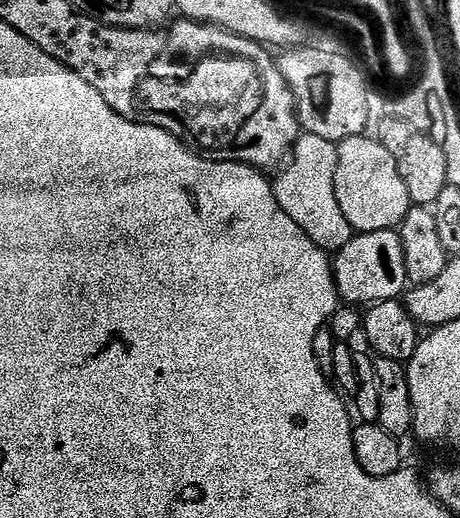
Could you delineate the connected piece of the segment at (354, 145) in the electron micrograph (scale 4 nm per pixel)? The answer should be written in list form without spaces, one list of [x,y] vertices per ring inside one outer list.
[[[367,134],[343,139],[338,144],[336,193],[346,219],[353,232],[390,231],[399,228],[413,201],[406,181],[388,152],[387,146]]]

